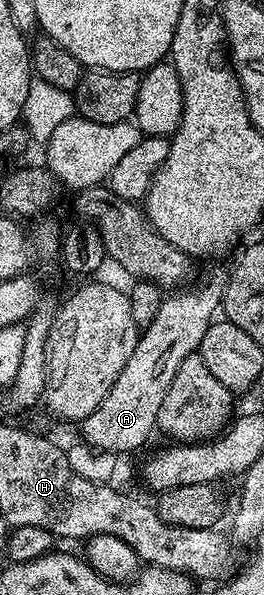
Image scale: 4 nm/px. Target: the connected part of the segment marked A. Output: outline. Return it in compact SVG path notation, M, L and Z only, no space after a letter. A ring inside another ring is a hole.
M224 272L213 273L194 289L181 287L166 296L169 298L158 307L149 326L140 330L135 351L131 351L127 367L119 371L119 379L115 379L111 391L107 391L107 399L80 422L79 429L85 436L86 446L112 455L129 453L139 448L152 435L153 429L155 433L159 407L163 407L167 387L171 387L179 363L200 350L207 327L213 324L222 308L226 280Z

